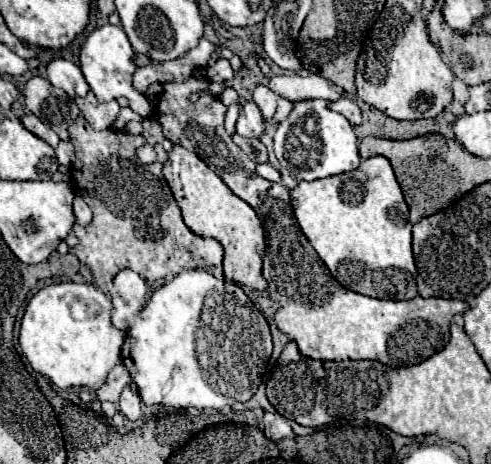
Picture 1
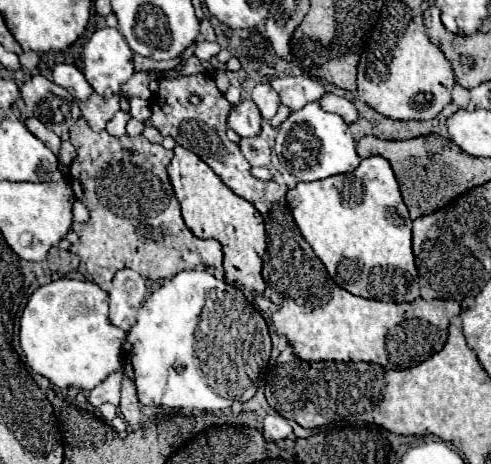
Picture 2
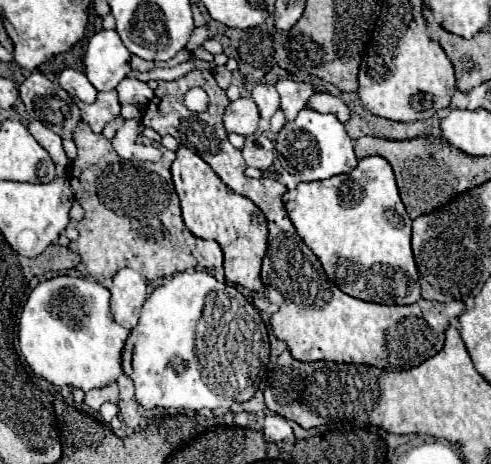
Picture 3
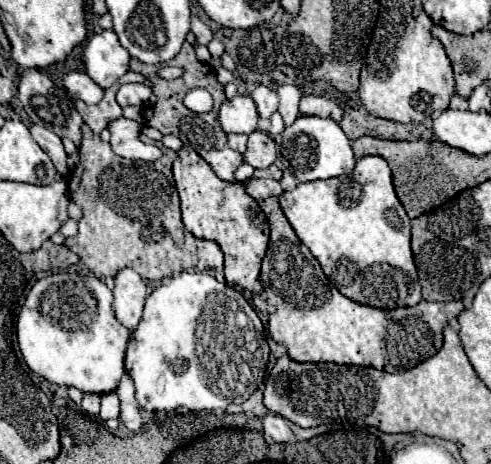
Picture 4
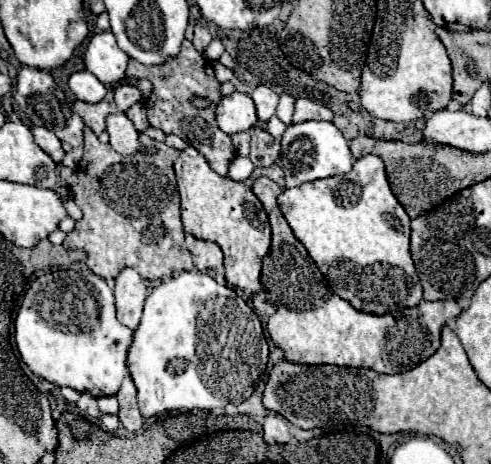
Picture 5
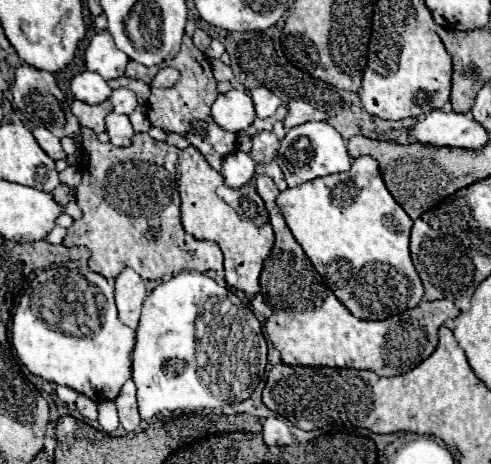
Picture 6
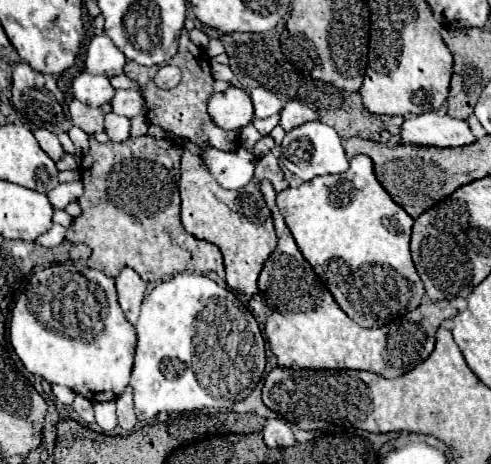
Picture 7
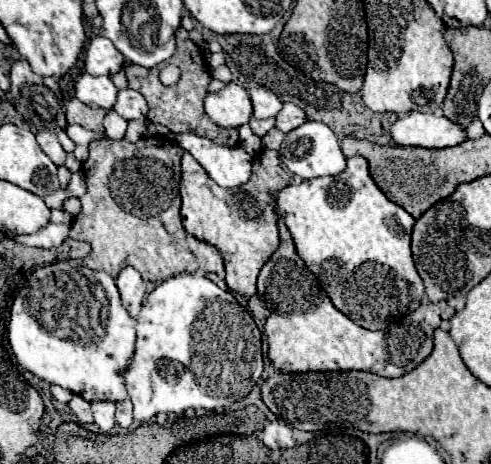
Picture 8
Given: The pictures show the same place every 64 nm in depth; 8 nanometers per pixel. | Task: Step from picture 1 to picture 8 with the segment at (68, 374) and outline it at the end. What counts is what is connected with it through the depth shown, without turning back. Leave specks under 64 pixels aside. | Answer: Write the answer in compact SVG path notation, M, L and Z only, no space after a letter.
M66 260L34 270L28 276L26 286L18 292L12 304L8 340L20 366L40 376L48 384L58 384L62 388L68 388L70 392L82 396L88 402L98 402L98 400L118 402L128 398L124 372L128 370L128 364L134 356L136 330L134 330L134 320L120 304L120 294L116 290L114 278L108 276L106 272L88 270L88 276L82 276Z

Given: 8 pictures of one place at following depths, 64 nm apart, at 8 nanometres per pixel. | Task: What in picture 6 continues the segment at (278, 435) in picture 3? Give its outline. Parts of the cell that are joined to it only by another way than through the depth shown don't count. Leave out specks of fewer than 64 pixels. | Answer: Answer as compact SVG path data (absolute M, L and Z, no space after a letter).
M274 414L274 416L268 416L264 420L264 442L268 446L288 446L288 444L294 444L294 436L288 428L288 422L286 418Z

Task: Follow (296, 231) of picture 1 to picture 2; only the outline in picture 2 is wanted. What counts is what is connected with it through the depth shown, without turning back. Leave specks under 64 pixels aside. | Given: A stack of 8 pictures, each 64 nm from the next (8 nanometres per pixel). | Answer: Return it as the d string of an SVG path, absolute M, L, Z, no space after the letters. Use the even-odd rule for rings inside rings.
M194 74L194 76L182 76L176 80L160 80L160 90L154 96L154 102L150 106L152 116L146 120L146 124L156 126L162 136L170 136L176 140L176 144L188 148L196 156L200 156L218 176L220 180L240 198L254 204L254 208L262 214L266 232L268 232L268 248L264 254L264 268L262 278L266 282L266 296L272 302L284 302L278 312L272 316L272 324L278 334L284 334L288 342L294 348L294 354L308 362L320 362L320 360L336 360L336 362L372 362L380 364L384 368L410 368L424 360L428 360L432 354L440 352L448 338L448 322L456 314L464 310L464 306L456 300L424 300L416 298L414 302L380 302L380 300L368 300L350 294L348 290L340 288L326 272L320 258L314 254L310 244L300 234L292 212L286 204L286 192L288 186L276 184L276 182L262 182L256 180L250 174L250 164L240 152L238 144L228 140L226 136L226 118L230 112L230 104L224 98L222 92L218 92L214 78L210 74ZM190 96L200 96L198 104L190 102Z

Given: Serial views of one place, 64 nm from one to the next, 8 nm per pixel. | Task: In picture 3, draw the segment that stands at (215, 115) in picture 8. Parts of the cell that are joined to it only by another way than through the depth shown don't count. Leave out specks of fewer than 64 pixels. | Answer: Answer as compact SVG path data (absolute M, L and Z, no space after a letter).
M238 98L236 102L230 102L224 112L224 128L226 132L250 136L258 130L260 112L256 112L256 104L252 104L252 98Z

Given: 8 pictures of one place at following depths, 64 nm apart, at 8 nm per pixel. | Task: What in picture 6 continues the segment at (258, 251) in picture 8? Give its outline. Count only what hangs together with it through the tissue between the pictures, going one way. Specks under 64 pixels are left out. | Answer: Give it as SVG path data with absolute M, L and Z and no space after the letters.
M188 146L178 156L178 172L180 172L178 190L180 190L181 222L184 224L184 230L198 240L216 242L224 252L226 283L251 296L260 290L258 278L262 262L270 254L274 244L274 232L268 220L268 212L264 208L262 198L256 192L255 184L256 178L265 174L265 168L278 189L284 191L288 185L276 160L272 160L270 164L257 166L248 184L240 188L230 188L224 184L224 178L204 160L204 156L196 148Z

